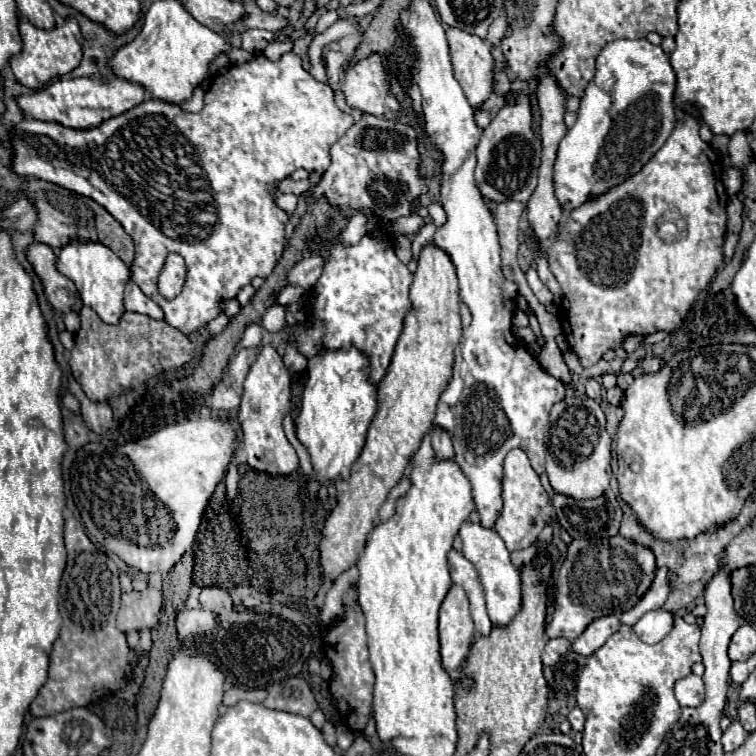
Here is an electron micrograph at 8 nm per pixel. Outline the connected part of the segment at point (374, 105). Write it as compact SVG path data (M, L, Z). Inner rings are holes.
M371 55L343 73L347 105L371 115L383 115L387 109L399 109L399 101L389 93L385 65L379 55Z

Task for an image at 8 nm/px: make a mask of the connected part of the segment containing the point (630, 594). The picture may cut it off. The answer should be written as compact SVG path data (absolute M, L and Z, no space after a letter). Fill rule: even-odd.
M621 535L613 537L613 549L609 539L575 539L569 545L567 557L559 569L555 597L557 609L545 629L545 635L549 639L563 637L575 641L593 619L631 609L649 589L653 577L655 555L647 547L633 545ZM585 603L591 603L591 607L587 607Z

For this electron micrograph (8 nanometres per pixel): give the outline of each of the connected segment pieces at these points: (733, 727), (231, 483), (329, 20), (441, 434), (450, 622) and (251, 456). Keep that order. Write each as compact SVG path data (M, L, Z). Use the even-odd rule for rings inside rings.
M733 721L729 725L729 729L723 733L723 749L729 753L729 751L735 751L739 749L739 745L743 745L747 739L747 731L743 729L743 725L739 721Z
M233 461L229 463L229 469L227 469L227 477L225 477L225 481L227 481L227 499L233 501L233 497L235 497L235 489L237 489L237 483L239 483L237 465L235 465Z
M327 11L327 13L323 13L323 15L321 15L321 19L319 19L319 23L317 23L317 27L315 27L315 33L325 31L325 29L327 29L327 27L331 27L337 19L339 19L337 11Z
M433 429L431 431L431 443L433 443L433 449L435 449L435 459L437 461L449 461L453 457L451 437L443 429Z
M453 585L439 611L439 639L443 667L453 673L459 669L473 643L475 627L469 611L467 593L463 587Z
M265 345L261 353L257 355L255 363L249 369L249 375L245 377L243 383L243 395L241 395L241 405L239 405L239 439L243 443L243 451L247 457L247 465L271 473L271 475L291 475L299 459L295 455L295 449L287 441L283 433L283 415L291 409L291 381L289 373L283 365L283 359L279 353L271 347Z

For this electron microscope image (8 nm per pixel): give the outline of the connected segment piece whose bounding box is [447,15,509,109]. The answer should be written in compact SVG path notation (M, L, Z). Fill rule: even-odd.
M501 15L497 17L491 27L489 27L489 33L487 33L487 39L481 41L479 37L471 35L471 33L465 33L461 29L449 29L447 31L447 43L449 43L449 53L451 53L451 65L453 65L453 73L455 73L455 79L459 81L469 105L473 109L479 109L493 93L493 59L491 59L491 45L497 45L505 31L507 31L507 17Z

